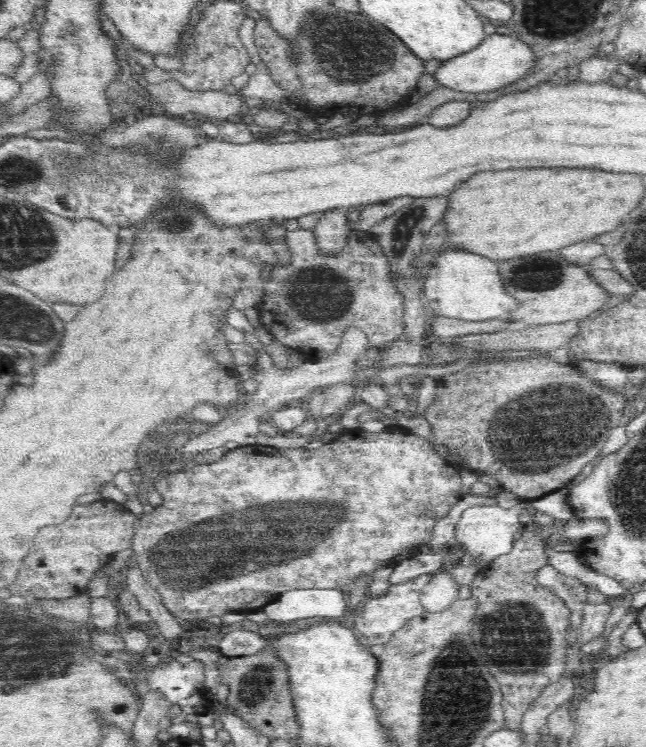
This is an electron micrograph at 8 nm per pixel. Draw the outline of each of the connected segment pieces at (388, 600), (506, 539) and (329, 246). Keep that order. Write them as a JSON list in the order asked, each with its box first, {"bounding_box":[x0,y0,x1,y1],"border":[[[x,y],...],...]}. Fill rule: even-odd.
[{"bounding_box":[350,574,441,644],"border":[[[423,574],[412,580],[406,580],[402,584],[391,585],[388,588],[388,592],[384,596],[380,596],[380,598],[371,598],[368,596],[368,602],[362,605],[363,614],[361,618],[350,620],[351,626],[360,630],[364,638],[368,640],[368,644],[386,644],[394,632],[400,630],[408,620],[426,612],[422,603],[419,601],[420,591],[430,582],[430,579],[438,579],[441,577],[435,574]]]},{"bounding_box":[453,504,525,570],"border":[[[519,504],[509,509],[504,509],[498,505],[473,505],[462,512],[456,524],[453,541],[462,546],[468,555],[471,566],[480,570],[488,566],[498,556],[508,554],[512,550],[514,540],[522,532],[523,520],[521,516],[523,513],[525,510]]]},{"bounding_box":[313,209,353,255],"border":[[[346,209],[324,210],[323,215],[315,223],[313,233],[316,245],[322,255],[338,255],[346,249],[348,236],[353,233],[350,221],[346,218]]]}]

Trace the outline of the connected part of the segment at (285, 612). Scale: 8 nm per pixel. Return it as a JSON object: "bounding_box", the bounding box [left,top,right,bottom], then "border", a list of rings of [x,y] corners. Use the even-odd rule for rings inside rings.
{"bounding_box":[264,588,348,622],"border":[[[303,588],[287,590],[274,598],[264,608],[269,620],[275,622],[294,622],[300,618],[338,618],[348,614],[346,598],[342,589]]]}

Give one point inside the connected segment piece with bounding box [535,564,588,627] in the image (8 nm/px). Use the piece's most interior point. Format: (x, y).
(570, 590)

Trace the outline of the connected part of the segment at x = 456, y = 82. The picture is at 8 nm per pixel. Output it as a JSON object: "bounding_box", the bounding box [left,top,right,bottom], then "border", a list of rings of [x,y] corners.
{"bounding_box":[433,33,537,92],"border":[[[498,33],[487,35],[478,48],[442,61],[433,77],[442,86],[460,92],[488,92],[526,78],[531,68],[537,64],[536,58],[528,45],[510,36]]]}

